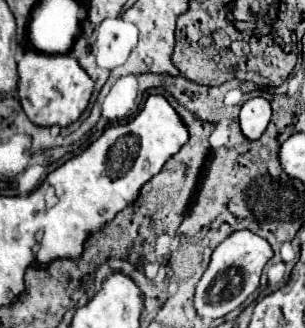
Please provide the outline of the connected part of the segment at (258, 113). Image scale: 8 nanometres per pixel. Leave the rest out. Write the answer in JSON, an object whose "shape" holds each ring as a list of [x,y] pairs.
{"shape":[[[252,97],[242,105],[240,127],[248,139],[260,139],[272,119],[270,101],[264,97]]]}

